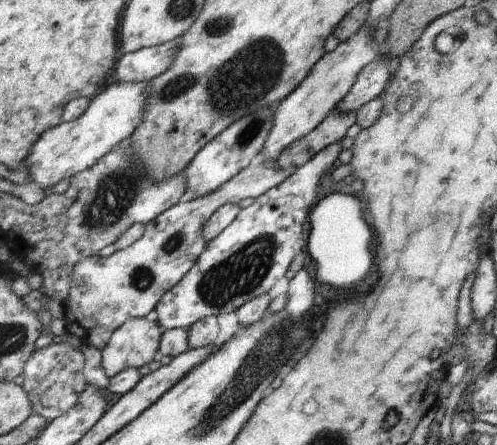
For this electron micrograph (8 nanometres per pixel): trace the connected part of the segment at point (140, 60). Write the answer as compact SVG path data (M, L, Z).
M181 39L152 47L145 47L134 53L125 53L116 66L117 83L152 81L165 74L175 62L180 51Z

